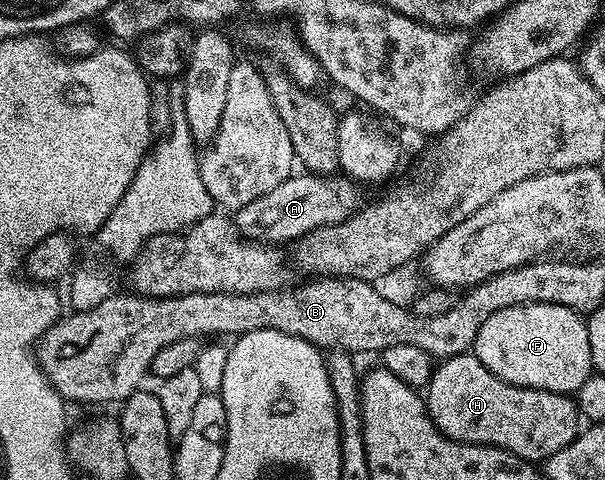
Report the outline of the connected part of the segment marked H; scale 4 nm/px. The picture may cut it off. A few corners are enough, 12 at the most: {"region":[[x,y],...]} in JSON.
{"region":[[472,353],[423,398],[448,439],[544,461],[577,438],[576,398],[511,385]]}

